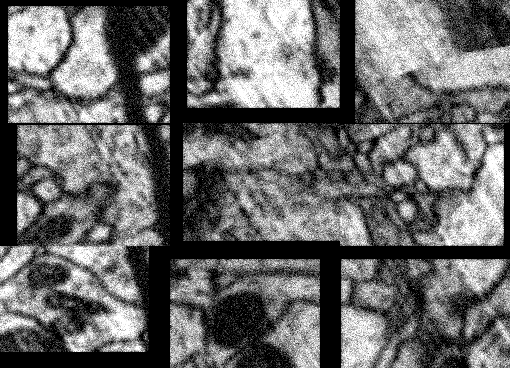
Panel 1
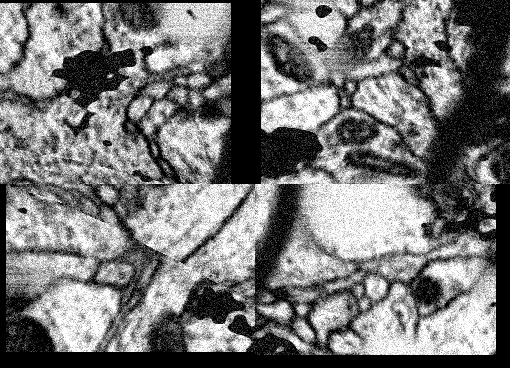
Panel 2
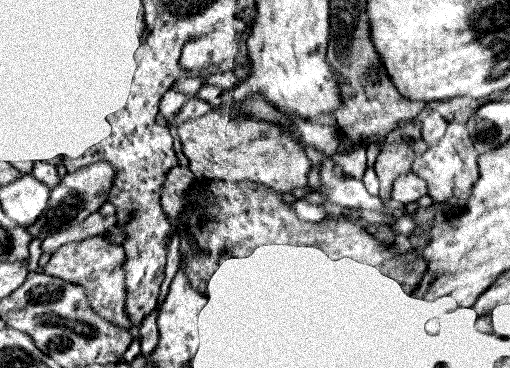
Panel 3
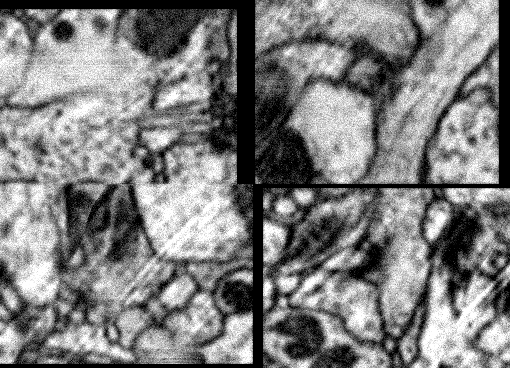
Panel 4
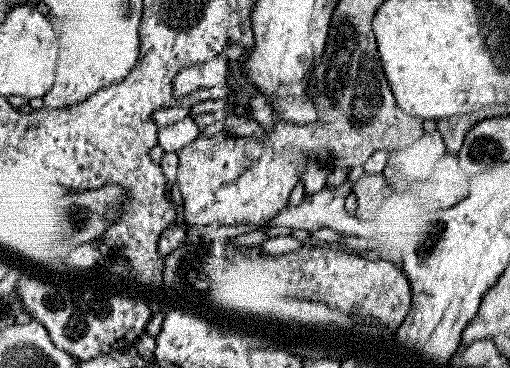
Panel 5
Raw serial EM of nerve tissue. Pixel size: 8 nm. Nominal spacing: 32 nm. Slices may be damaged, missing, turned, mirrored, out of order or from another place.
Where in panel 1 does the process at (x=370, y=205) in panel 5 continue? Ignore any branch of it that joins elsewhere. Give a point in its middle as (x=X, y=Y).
(x=391, y=146)

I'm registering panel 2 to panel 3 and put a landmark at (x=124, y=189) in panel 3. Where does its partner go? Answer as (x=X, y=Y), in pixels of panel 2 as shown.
(x=415, y=26)

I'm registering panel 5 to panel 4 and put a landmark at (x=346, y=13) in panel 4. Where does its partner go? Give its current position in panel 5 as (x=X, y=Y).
(x=344, y=279)

